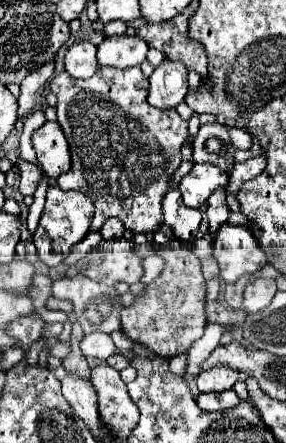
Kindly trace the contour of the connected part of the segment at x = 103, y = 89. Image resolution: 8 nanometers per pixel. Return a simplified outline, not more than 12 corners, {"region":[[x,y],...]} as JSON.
{"region":[[140,67],[50,81],[72,169],[132,233],[162,227],[188,121]]}

